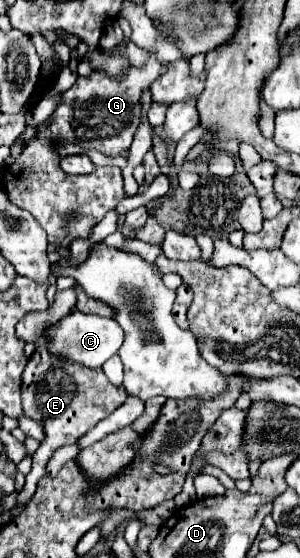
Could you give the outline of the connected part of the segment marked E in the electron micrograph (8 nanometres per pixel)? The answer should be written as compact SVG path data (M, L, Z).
M42 342L36 352L30 356L24 380L22 380L22 406L24 414L32 420L44 424L46 438L40 448L32 454L32 468L25 476L24 490L18 494L16 504L28 504L36 492L38 480L46 474L46 464L54 450L76 444L90 428L94 428L100 420L110 416L118 406L126 402L124 388L116 388L108 382L108 378L100 370L90 370L70 358L54 356L48 350L48 344Z

